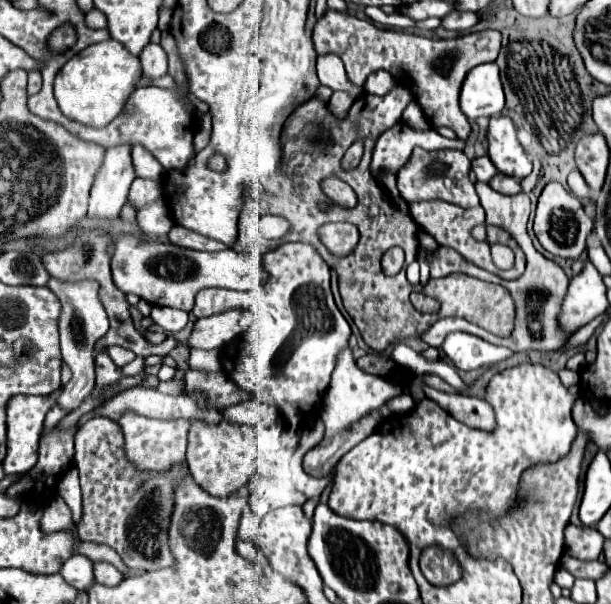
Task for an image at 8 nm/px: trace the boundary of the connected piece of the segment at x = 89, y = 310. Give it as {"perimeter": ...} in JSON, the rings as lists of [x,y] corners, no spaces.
{"perimeter":[[[50,277],[48,281],[50,291],[60,299],[62,303],[62,313],[58,319],[58,331],[60,331],[60,347],[62,347],[62,357],[64,363],[72,369],[72,381],[68,385],[64,385],[62,395],[58,397],[58,403],[64,409],[78,409],[80,403],[86,399],[86,395],[90,395],[90,391],[94,389],[94,357],[96,357],[96,343],[102,339],[102,335],[106,335],[110,323],[108,323],[108,315],[98,299],[98,283],[96,281],[60,281],[56,277]]]}

